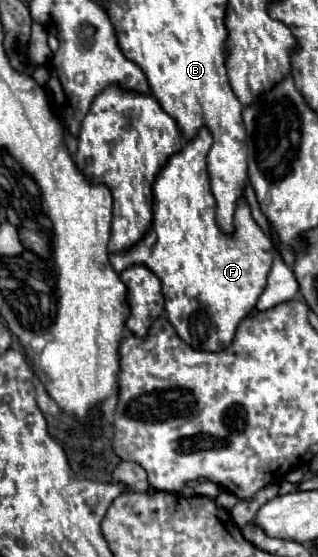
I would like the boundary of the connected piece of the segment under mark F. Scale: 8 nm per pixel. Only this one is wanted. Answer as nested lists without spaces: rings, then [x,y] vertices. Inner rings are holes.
[[[200,129],[198,137],[188,141],[186,147],[172,155],[166,167],[158,173],[154,183],[154,221],[150,231],[144,235],[140,243],[136,243],[126,253],[110,255],[110,263],[116,273],[122,273],[134,263],[142,263],[148,267],[162,283],[162,293],[166,299],[166,313],[168,321],[174,325],[178,337],[188,343],[196,351],[224,351],[234,341],[234,333],[242,319],[254,309],[260,293],[266,285],[266,275],[272,267],[274,247],[272,241],[262,233],[262,229],[254,223],[248,203],[242,199],[236,215],[234,225],[236,231],[232,237],[226,237],[216,225],[216,201],[210,193],[210,181],[206,173],[206,153],[210,149],[210,133],[208,129]]]

